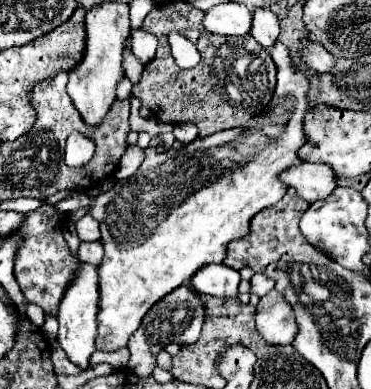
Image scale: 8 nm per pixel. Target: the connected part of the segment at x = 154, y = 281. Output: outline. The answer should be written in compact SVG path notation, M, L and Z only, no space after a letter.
M277 43L269 49L269 55L273 57L275 65L277 65L277 87L275 87L275 93L273 93L273 99L271 99L271 105L267 105L267 109L259 115L259 117L253 117L247 125L243 127L233 127L233 129L225 129L225 131L219 131L219 133L213 133L213 135L207 135L207 137L197 137L195 141L191 141L189 145L181 147L181 149L169 149L169 151L163 151L163 153L157 153L153 147L145 149L145 161L141 163L141 167L137 169L137 195L133 195L133 183L123 183L123 207L109 207L109 203L117 197L121 197L121 193L105 193L93 201L87 199L87 195L83 193L75 193L73 197L67 197L59 203L55 203L55 209L61 209L61 211L73 211L73 209L79 209L79 207L85 207L85 205L91 205L91 215L101 223L101 243L103 243L103 249L105 249L105 257L103 257L103 263L99 267L99 293L101 293L101 301L99 301L99 315L97 315L97 321L99 321L99 335L97 335L97 347L101 351L117 351L121 347L127 345L129 337L135 333L135 329L141 325L141 319L143 315L151 309L151 305L155 305L155 301L161 301L165 295L169 295L173 289L181 287L185 281L189 281L189 277L193 277L201 265L209 265L209 263L223 263L225 255L227 255L227 245L239 237L247 237L247 233L251 233L251 217L255 217L255 213L263 211L265 207L271 207L275 205L287 191L287 187L279 181L279 173L283 173L283 169L289 169L291 165L299 165L301 159L299 159L299 149L307 143L307 135L305 135L305 129L303 129L303 121L305 121L305 115L307 115L307 109L311 109L309 101L307 101L307 93L311 89L311 83L309 83L309 75L305 71L299 69L293 69L293 59L291 59L291 53L289 49L283 45L283 43Z

